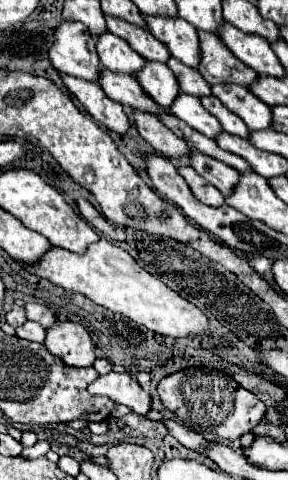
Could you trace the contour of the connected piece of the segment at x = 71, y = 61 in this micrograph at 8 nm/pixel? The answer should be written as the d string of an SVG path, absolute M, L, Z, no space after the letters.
M64 21L56 27L56 41L50 47L52 65L76 79L100 81L102 65L96 53L96 39L78 21Z

